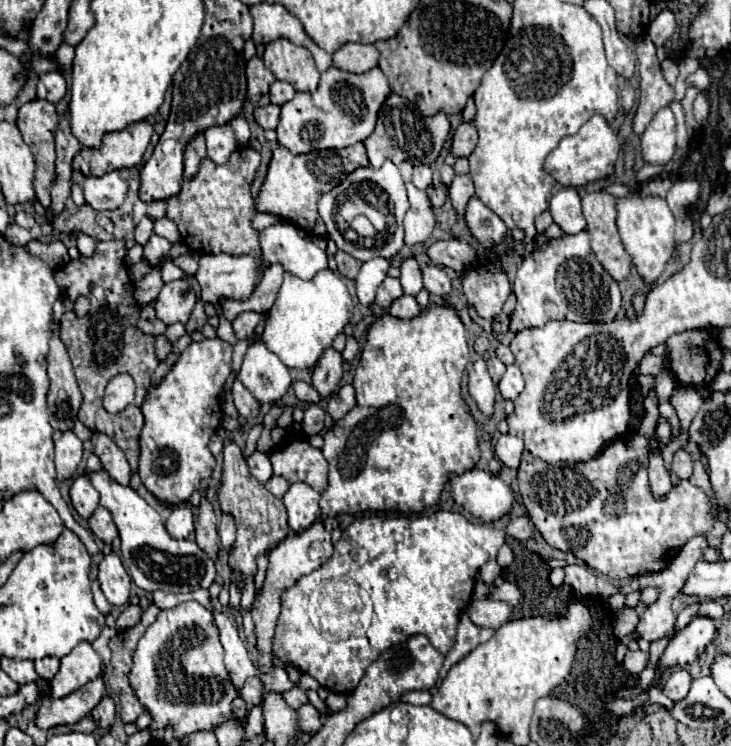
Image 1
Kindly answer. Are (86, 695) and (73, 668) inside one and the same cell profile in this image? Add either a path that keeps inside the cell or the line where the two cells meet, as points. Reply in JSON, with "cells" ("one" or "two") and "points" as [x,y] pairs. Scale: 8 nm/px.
{"cells":"two","points":[[48,695],[56,699],[65,698],[65,696],[72,694],[81,686],[87,684],[87,682],[103,676]]}

